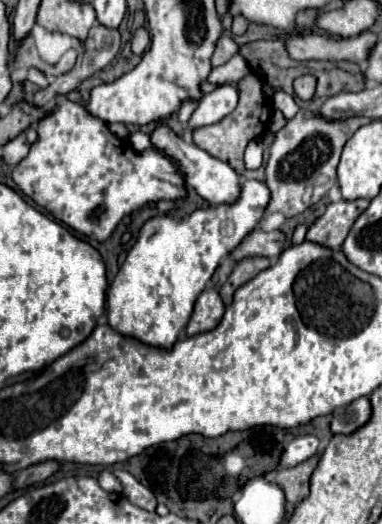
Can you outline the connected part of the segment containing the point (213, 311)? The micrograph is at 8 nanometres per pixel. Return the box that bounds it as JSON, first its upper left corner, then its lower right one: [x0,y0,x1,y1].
[186,287,224,335]

